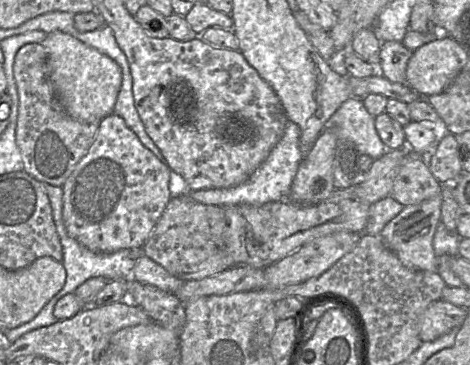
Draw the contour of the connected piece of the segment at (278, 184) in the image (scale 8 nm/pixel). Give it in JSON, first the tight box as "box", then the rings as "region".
{"box":[188,121,303,205],"region":[[[288,121],[281,139],[272,148],[263,163],[242,183],[227,188],[211,188],[189,191],[188,195],[205,205],[262,205],[268,202],[284,200],[288,197],[293,180],[303,159],[300,146],[300,129],[297,124]]]}

